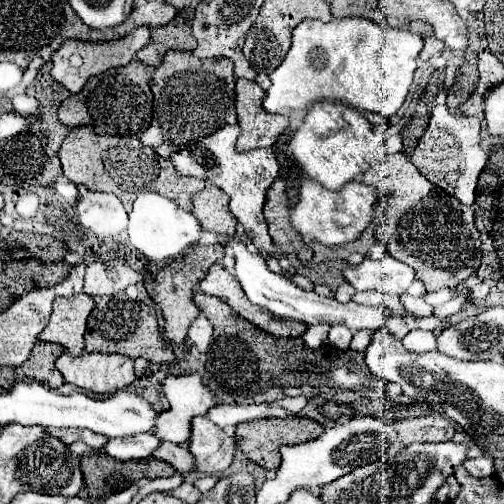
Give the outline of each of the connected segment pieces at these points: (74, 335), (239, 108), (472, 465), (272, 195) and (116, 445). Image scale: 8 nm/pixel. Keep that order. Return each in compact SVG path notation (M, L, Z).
M86 293L72 297L56 297L50 323L38 335L40 341L62 345L70 355L84 353L84 329L94 299Z
M236 79L236 113L242 129L236 149L250 151L256 147L272 147L288 127L282 115L270 115L262 109L264 91L258 83Z
M478 457L464 461L466 471L472 477L492 477L494 475L494 459L492 457Z
M276 179L266 193L264 217L268 223L268 233L276 247L280 247L282 251L294 251L302 259L312 257L308 247L302 243L302 237L296 233L296 229L292 229L288 199L286 199L286 185L282 179Z
M138 433L124 439L110 439L110 443L102 449L102 453L108 453L110 457L118 461L148 459L160 447L160 443L162 439L158 439L152 433Z

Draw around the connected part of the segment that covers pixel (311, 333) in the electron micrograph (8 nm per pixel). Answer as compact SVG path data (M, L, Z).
M318 323L318 325L310 325L308 327L308 331L302 335L302 339L304 339L304 343L310 347L310 349L318 349L318 347L322 347L328 339L328 325L324 325L324 323Z

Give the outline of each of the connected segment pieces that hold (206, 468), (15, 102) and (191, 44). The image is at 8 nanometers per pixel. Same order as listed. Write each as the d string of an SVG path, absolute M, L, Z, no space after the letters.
M196 417L196 421L192 421L190 439L196 471L206 475L220 475L230 467L236 451L236 439L226 435L222 427L214 425L206 417Z
M18 95L12 99L13 111L20 115L35 115L38 111L38 101L28 95Z
M188 7L182 9L168 25L154 27L150 43L138 51L136 59L142 61L144 65L158 67L162 57L172 49L192 51L196 47L196 39L192 37L192 17L194 9Z

